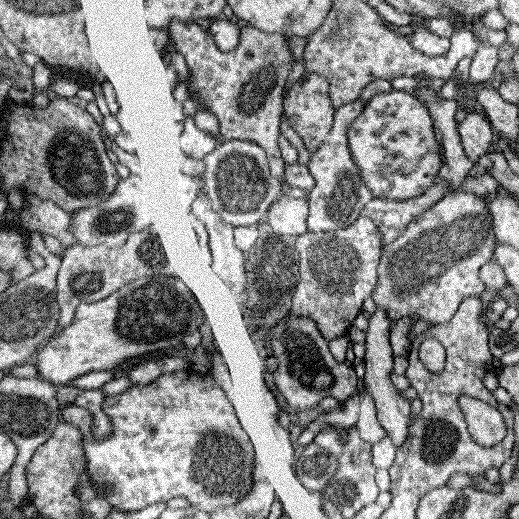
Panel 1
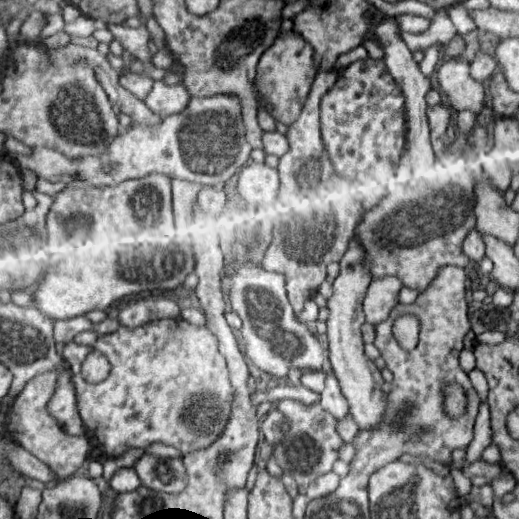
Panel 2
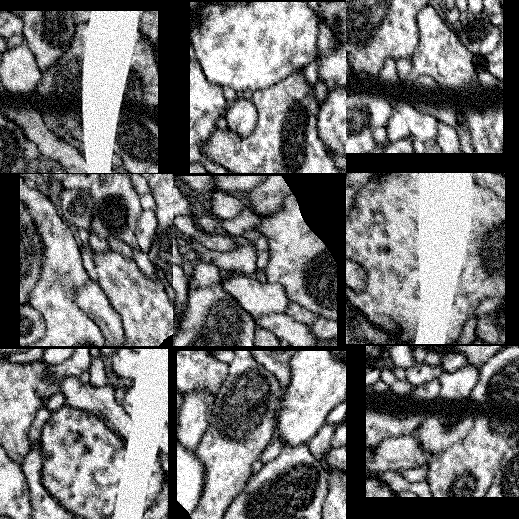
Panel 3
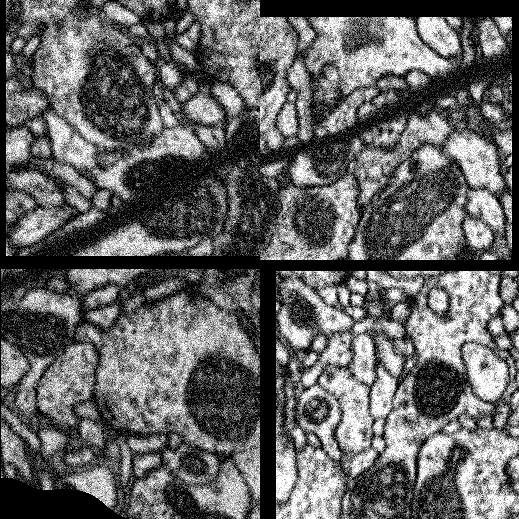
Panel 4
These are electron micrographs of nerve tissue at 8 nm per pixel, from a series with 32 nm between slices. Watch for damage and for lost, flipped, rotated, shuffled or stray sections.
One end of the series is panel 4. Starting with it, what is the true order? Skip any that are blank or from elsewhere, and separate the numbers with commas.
4, 1, 3, 2

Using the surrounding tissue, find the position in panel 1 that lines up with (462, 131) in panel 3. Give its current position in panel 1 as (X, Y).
(401, 461)

